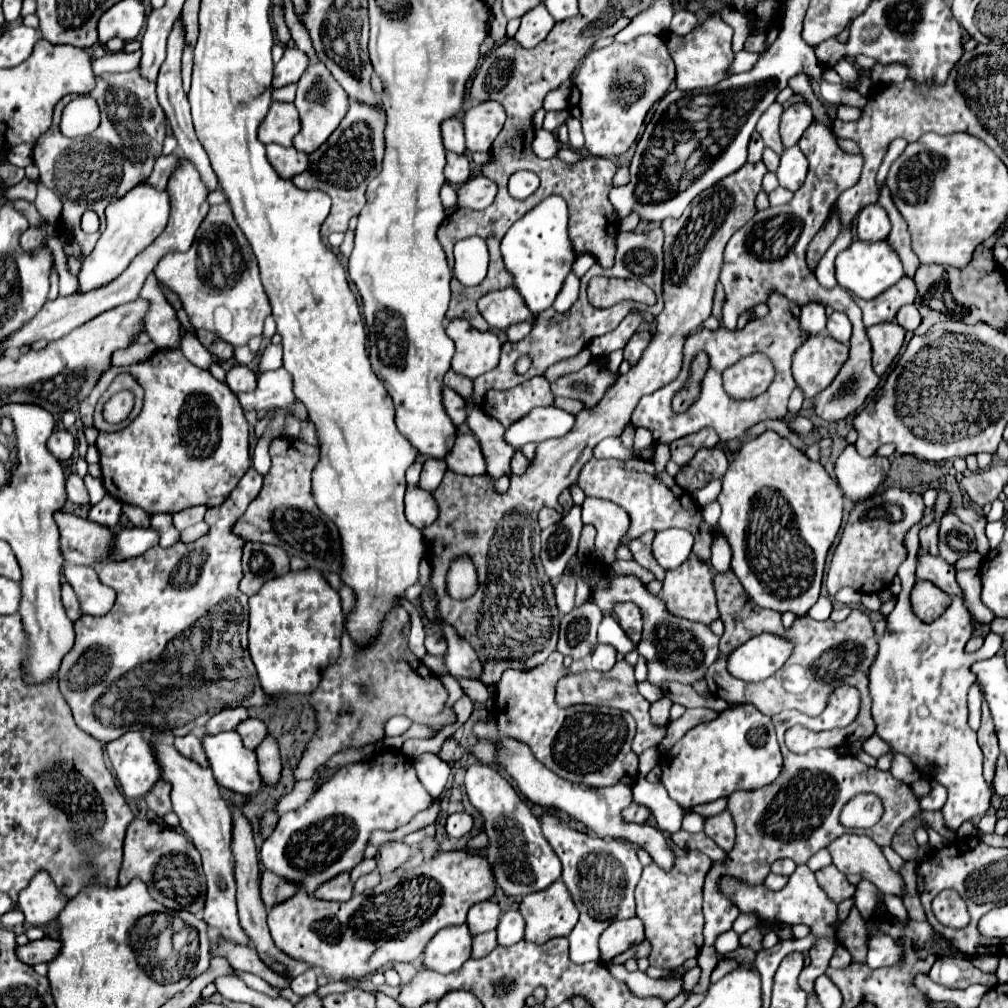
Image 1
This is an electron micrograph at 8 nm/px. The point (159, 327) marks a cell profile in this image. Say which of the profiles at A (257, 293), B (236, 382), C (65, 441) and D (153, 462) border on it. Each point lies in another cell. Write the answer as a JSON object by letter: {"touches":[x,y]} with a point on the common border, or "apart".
{"A":{"touches":[156,277]},"B":"apart","C":"apart","D":{"touches":[169,349]}}

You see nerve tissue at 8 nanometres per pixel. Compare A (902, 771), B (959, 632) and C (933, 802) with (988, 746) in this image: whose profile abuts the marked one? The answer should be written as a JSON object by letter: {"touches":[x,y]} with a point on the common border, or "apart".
{"A":"apart","B":{"touches":[982,759]},"C":"apart"}

